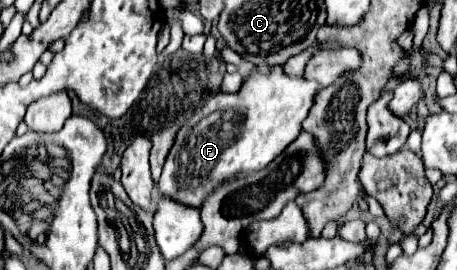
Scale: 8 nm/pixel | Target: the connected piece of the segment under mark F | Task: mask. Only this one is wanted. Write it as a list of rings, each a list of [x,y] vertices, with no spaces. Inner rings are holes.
[[[272,66],[268,72],[252,68],[238,92],[216,94],[180,128],[158,182],[160,194],[200,206],[216,184],[240,172],[266,168],[298,138],[318,92],[314,80],[292,78],[282,66]]]

